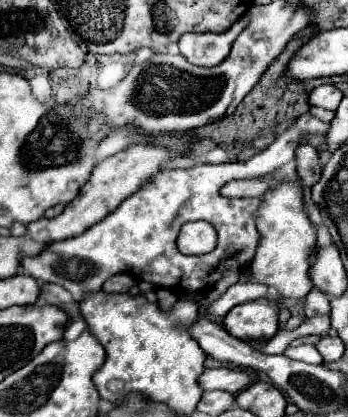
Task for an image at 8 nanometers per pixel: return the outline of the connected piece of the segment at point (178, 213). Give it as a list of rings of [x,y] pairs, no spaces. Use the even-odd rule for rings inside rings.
[[[310,112],[302,114],[286,132],[282,132],[266,150],[258,152],[246,162],[230,164],[200,164],[186,170],[162,170],[150,178],[138,192],[128,196],[104,220],[90,226],[80,236],[52,242],[38,256],[24,256],[20,268],[24,274],[64,286],[74,300],[82,300],[86,292],[98,292],[102,284],[122,272],[130,272],[140,280],[182,292],[208,292],[222,278],[226,270],[246,268],[246,248],[258,244],[258,230],[254,224],[256,198],[224,198],[220,186],[236,178],[258,178],[272,174],[282,164],[294,158],[300,140],[306,136],[324,136],[330,124],[318,120]],[[190,220],[206,220],[218,232],[218,244],[212,252],[200,256],[184,256],[176,248],[180,226]]]

